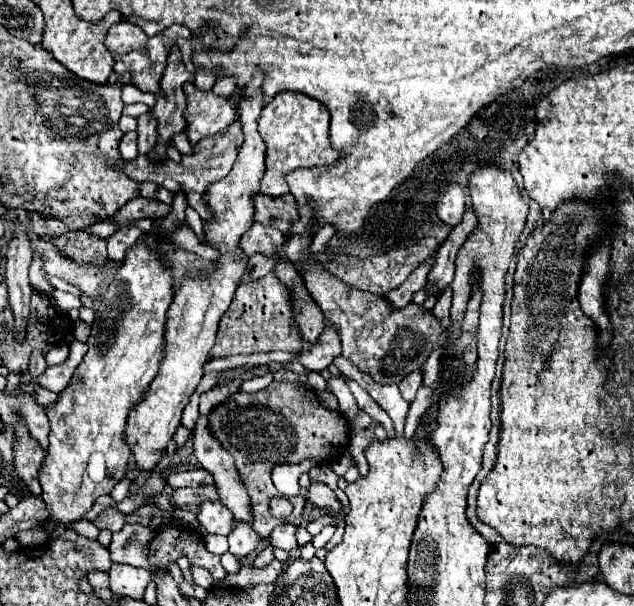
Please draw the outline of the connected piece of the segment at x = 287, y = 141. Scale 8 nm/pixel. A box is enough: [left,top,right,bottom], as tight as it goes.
[258,91,338,195]

